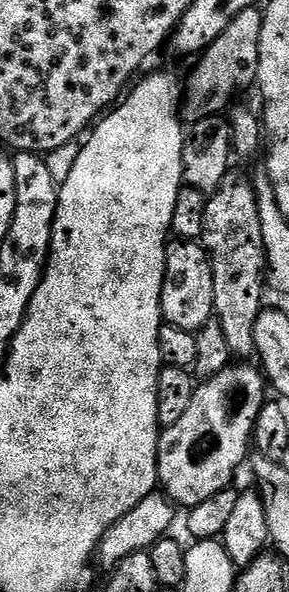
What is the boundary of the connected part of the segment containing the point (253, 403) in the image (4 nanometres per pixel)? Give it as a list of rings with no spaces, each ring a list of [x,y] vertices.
[[[235,362],[221,370],[221,374],[204,379],[196,387],[193,403],[184,417],[160,433],[159,484],[164,495],[178,507],[185,506],[187,510],[196,508],[201,502],[230,487],[235,472],[243,462],[246,463],[257,416],[269,396],[269,385],[262,371],[253,365],[251,362]]]

